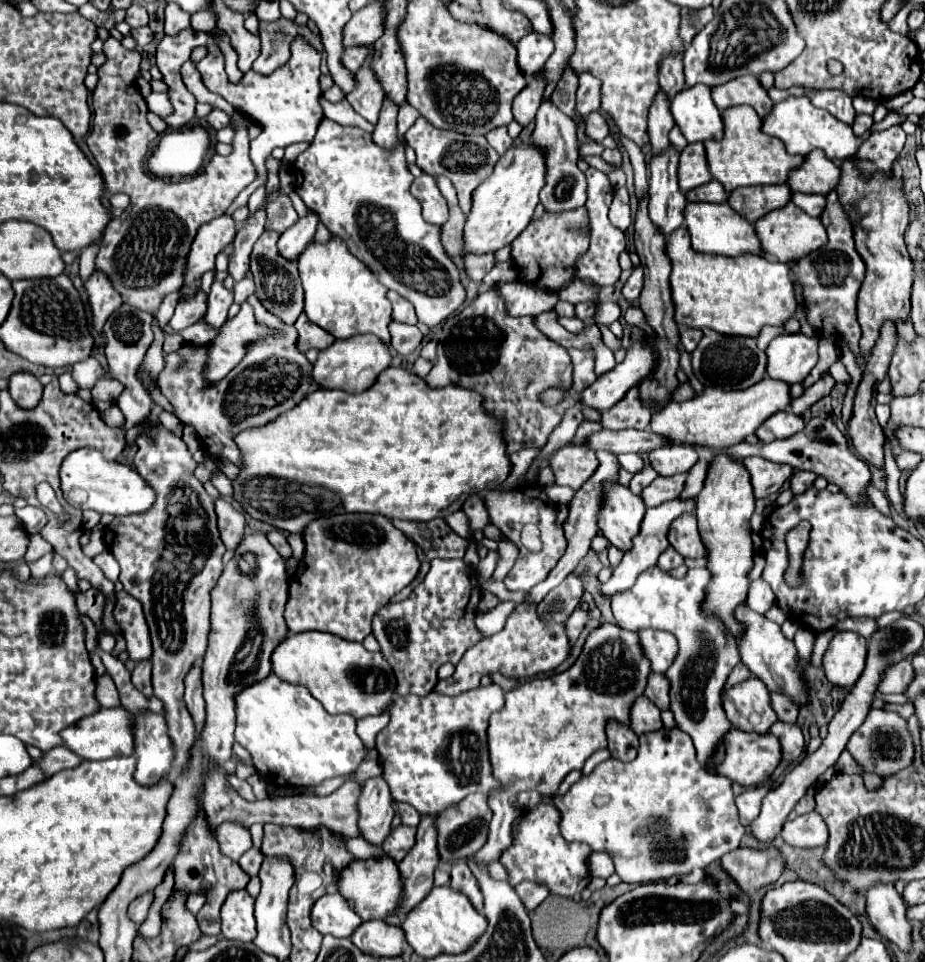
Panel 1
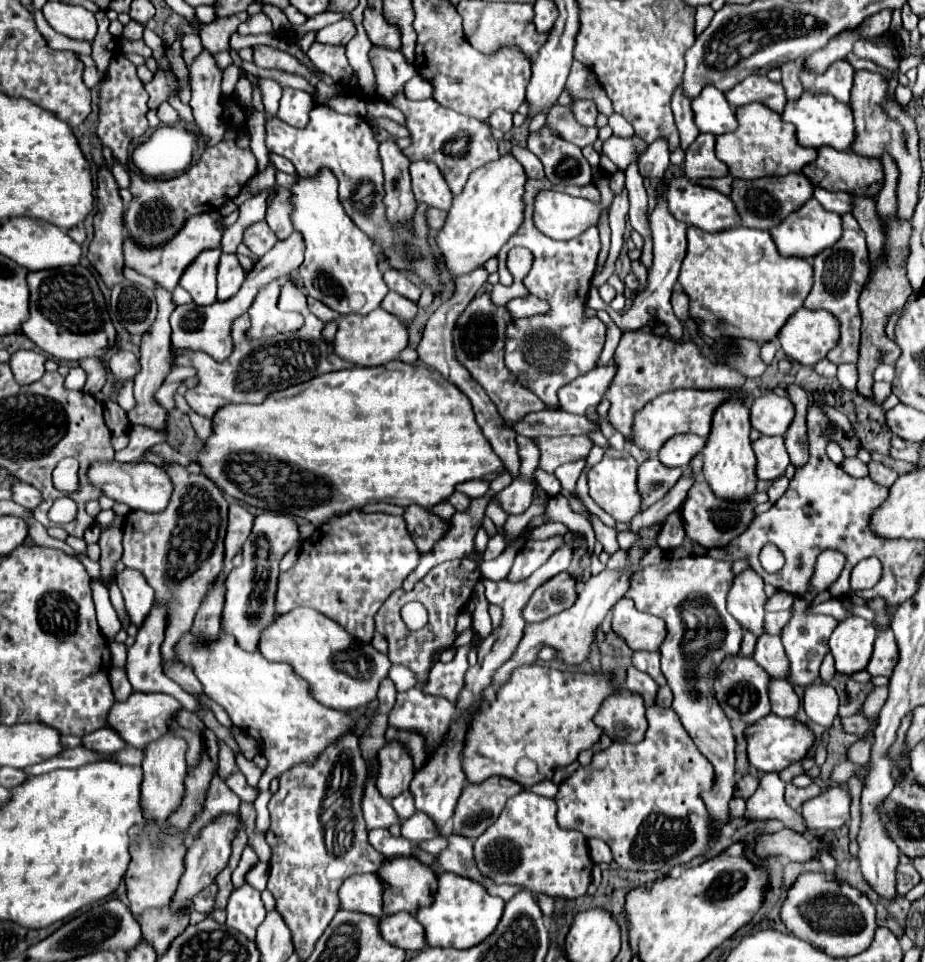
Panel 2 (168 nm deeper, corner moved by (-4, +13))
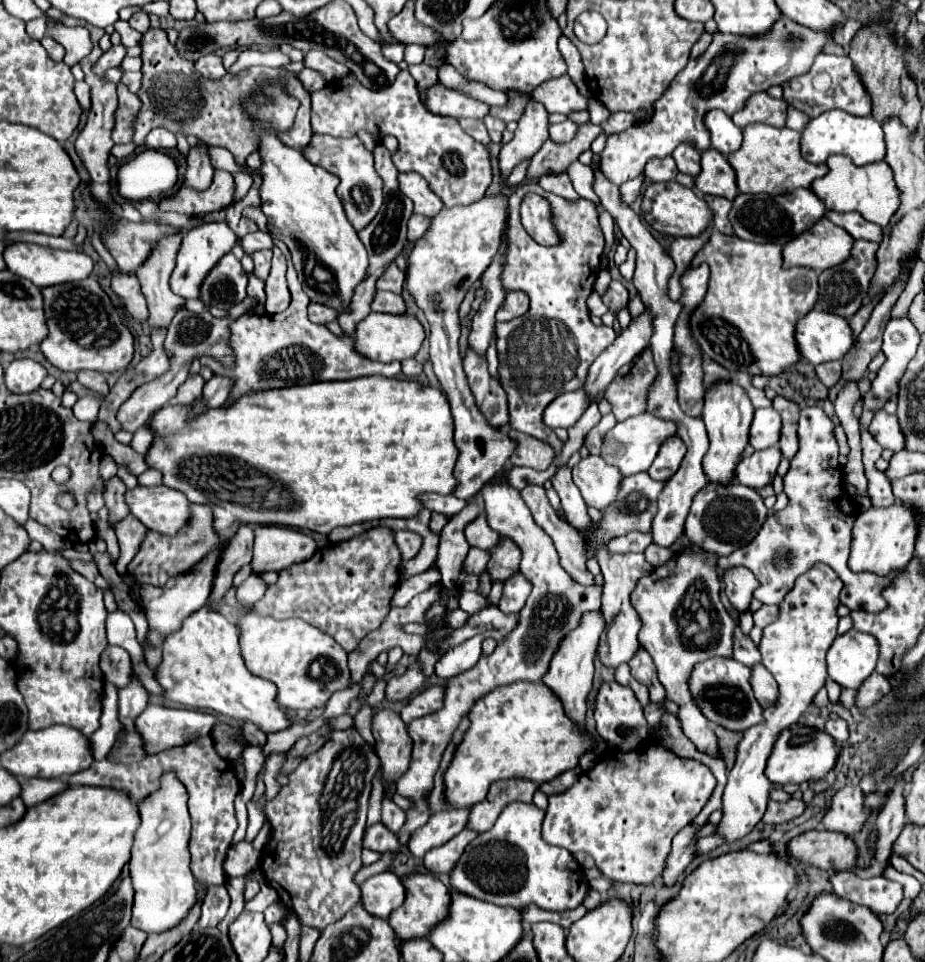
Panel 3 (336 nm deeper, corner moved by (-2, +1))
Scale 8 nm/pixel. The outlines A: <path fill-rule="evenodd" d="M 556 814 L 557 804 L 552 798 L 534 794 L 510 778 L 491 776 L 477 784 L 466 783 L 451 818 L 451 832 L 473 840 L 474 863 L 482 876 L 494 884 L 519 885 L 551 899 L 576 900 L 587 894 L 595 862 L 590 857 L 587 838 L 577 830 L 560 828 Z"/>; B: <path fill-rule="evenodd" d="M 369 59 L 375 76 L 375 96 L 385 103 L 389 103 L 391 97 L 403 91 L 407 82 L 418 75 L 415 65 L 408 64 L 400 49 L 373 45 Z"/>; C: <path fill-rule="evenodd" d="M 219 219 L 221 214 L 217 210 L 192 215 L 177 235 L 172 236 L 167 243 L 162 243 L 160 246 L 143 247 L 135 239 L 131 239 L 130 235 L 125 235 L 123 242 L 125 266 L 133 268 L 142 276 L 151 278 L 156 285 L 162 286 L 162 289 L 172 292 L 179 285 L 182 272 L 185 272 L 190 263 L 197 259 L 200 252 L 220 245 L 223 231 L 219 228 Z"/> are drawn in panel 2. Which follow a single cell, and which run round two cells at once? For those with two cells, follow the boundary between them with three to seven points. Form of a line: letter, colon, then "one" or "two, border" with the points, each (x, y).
A: two, border (525, 789), (512, 795), (505, 802), (501, 812), (475, 841)
B: one
C: one

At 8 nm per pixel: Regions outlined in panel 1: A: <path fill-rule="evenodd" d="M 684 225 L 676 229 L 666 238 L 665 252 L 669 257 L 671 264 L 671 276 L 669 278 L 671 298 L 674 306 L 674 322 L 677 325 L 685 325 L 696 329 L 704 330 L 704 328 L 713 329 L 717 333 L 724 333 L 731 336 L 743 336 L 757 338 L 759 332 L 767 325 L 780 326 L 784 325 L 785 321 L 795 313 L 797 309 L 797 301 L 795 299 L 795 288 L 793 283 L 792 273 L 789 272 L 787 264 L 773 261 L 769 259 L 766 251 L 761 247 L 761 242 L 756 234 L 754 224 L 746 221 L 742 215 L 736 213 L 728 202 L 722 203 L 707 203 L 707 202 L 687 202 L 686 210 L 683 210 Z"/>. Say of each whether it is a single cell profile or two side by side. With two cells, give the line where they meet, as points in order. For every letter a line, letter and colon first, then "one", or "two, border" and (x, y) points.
A: two, border (684, 224), (690, 237), (690, 245), (698, 251), (726, 256), (752, 253), (768, 258)

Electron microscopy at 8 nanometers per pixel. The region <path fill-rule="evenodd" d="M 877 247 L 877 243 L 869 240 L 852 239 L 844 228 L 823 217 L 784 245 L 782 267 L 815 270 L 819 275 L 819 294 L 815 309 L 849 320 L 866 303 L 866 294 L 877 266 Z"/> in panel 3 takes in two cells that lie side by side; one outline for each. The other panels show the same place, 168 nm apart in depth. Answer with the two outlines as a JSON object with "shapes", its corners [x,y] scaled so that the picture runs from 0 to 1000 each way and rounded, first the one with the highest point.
{"shapes":[[[[886,227],[848,255],[845,260],[848,280],[869,278],[884,285],[894,279],[912,273],[919,266],[923,248],[895,227]]],[[[923,248],[919,266],[912,273],[901,277],[901,279],[894,279],[894,281],[885,284],[885,306],[883,316],[881,316],[881,321],[911,330],[914,333],[918,333],[925,323],[929,323],[929,320],[936,315],[936,306],[944,284],[947,281],[948,257],[949,254],[944,253],[943,251]]]]}

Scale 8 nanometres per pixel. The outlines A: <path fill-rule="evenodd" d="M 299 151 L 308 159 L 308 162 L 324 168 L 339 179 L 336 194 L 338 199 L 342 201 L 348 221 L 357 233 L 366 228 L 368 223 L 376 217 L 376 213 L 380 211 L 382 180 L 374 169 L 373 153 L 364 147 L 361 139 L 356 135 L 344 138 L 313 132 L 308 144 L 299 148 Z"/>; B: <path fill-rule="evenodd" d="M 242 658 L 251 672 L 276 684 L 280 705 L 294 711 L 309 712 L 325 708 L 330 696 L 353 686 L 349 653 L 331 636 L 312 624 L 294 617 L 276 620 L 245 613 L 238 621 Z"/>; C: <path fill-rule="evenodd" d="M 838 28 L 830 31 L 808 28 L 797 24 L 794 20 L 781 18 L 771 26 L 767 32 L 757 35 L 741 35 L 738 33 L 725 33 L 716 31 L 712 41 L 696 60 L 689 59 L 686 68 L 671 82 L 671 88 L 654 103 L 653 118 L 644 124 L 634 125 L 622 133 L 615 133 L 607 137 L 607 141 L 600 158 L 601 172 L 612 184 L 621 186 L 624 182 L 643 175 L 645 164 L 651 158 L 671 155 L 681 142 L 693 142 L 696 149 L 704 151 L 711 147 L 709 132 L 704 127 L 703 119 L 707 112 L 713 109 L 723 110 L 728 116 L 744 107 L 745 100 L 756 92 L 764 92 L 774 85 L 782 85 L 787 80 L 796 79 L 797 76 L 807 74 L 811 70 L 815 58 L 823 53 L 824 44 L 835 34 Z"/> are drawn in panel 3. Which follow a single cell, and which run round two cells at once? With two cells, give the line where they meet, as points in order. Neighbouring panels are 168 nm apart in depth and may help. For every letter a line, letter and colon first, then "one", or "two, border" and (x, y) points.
A: one
B: one
C: one

